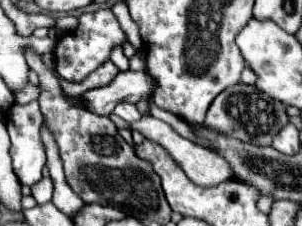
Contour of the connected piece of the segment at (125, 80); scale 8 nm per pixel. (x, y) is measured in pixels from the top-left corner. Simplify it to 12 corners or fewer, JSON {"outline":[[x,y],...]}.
{"outline":[[119,72],[113,82],[81,94],[93,114],[111,116],[119,102],[153,94],[147,72]]}

